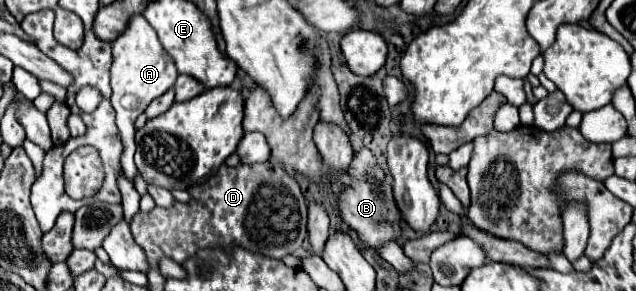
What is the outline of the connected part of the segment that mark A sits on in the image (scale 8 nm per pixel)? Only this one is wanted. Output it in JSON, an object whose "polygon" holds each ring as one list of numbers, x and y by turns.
{"polygon":[[143,16,133,18,133,22,129,22,129,30,125,30,125,32,127,34,121,34,121,38,117,38,113,42,113,66,111,66,113,94,111,94,111,104,117,112,117,126,119,126,123,142,125,142,125,150,123,150,123,156,121,156,123,174,131,182,135,182,139,172,137,172,137,166,133,162,133,154,135,154,133,122,149,106,151,100,159,98,161,94,165,94,173,86,177,72,173,70,173,62,169,62,169,56,165,54,165,50,161,50,155,30,151,28,151,24]]}

